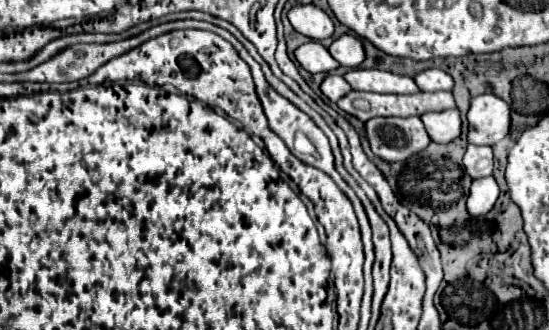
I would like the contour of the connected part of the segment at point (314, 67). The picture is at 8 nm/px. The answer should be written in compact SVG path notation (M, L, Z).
M318 41L300 45L294 55L308 73L328 73L328 71L338 69L338 61Z

